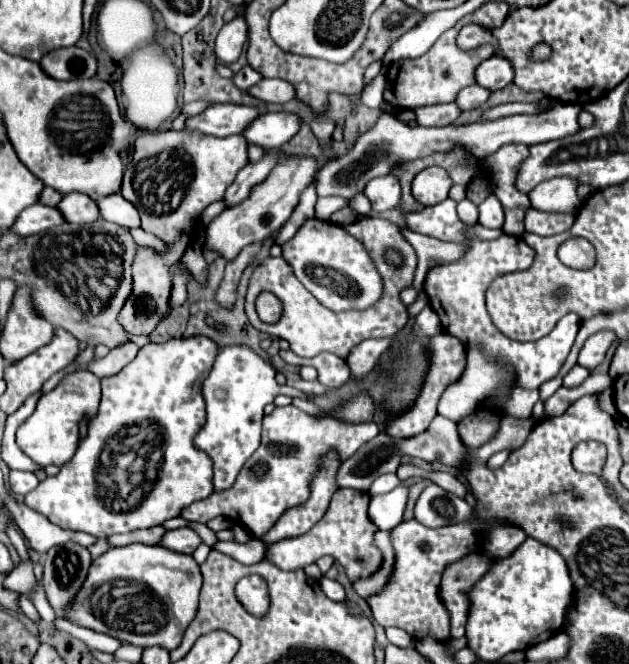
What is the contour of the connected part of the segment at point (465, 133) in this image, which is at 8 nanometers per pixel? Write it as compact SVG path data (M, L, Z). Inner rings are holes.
M556 102L550 110L538 116L506 116L498 120L480 120L474 124L466 126L444 126L444 128L426 128L426 126L408 126L396 120L394 114L382 112L374 128L358 136L358 140L352 144L352 148L328 160L320 170L318 170L318 180L316 180L316 196L342 196L346 200L352 200L358 192L364 190L364 184L368 180L374 180L376 176L386 176L400 164L408 164L412 160L430 156L434 152L448 152L454 148L464 148L466 152L472 152L472 156L480 156L480 160L492 152L496 152L500 146L506 144L540 144L540 142L550 142L556 138L572 136L580 130L578 115L580 105Z

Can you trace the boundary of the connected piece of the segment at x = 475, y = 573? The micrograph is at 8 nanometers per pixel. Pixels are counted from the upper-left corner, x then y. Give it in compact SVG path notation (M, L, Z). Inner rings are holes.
M470 554L462 560L462 564L458 560L442 575L439 596L450 612L452 626L466 628L470 608L468 594L474 588L476 580L480 580L492 568L492 562L492 556Z

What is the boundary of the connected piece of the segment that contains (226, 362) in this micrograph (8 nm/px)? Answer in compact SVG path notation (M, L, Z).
M228 346L220 350L220 354L216 356L216 362L208 378L202 384L202 398L206 402L206 422L194 436L196 448L206 452L212 460L214 492L230 488L244 462L260 446L264 406L268 402L274 402L274 398L280 394L302 399L310 398L309 394L296 388L280 386L274 380L274 374L276 370L248 346Z

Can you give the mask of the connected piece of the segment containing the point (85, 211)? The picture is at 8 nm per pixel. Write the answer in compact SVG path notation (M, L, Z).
M66 194L62 202L58 204L58 208L62 210L66 222L80 224L80 226L92 224L100 218L98 204L90 196L84 196L84 194Z

